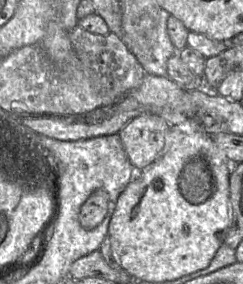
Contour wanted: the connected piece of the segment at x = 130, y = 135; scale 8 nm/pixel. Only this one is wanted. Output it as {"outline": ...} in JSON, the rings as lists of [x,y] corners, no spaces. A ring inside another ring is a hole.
{"outline":[[[142,114],[129,121],[119,136],[136,171],[145,170],[163,150],[169,124],[155,114]]]}

